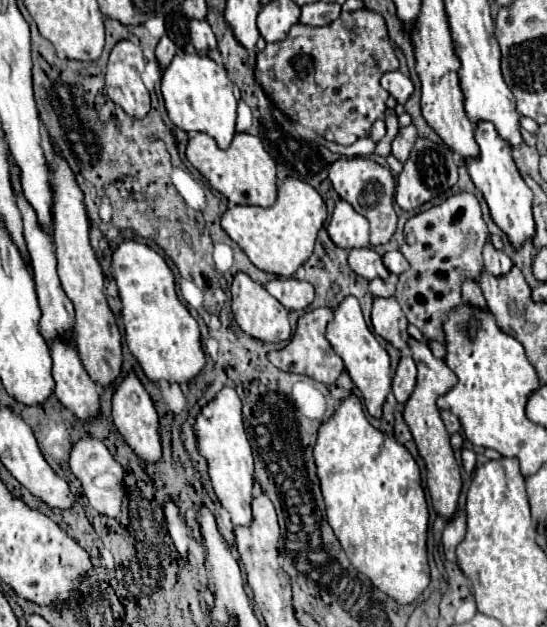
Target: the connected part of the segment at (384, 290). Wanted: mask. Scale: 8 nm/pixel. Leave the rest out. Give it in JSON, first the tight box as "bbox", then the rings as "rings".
{"bbox":[370,275,398,297],"rings":[[[390,275],[388,279],[372,279],[370,281],[370,291],[374,297],[392,297],[394,295],[394,289],[396,289],[396,281],[398,281],[398,275]]]}

